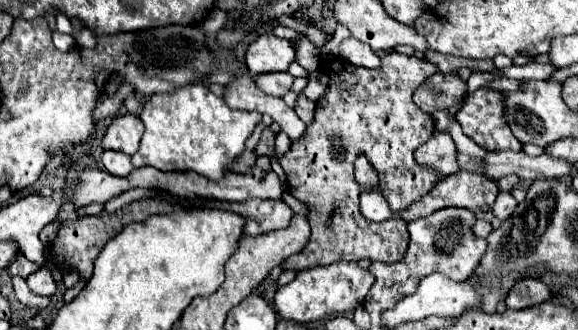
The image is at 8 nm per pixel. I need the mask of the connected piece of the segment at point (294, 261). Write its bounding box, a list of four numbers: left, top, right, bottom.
[278,51,438,271]

